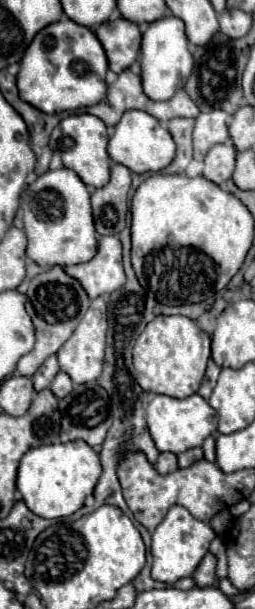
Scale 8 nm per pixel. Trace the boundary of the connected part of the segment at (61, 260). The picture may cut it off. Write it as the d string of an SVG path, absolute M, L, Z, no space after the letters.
M62 167L40 175L32 185L28 185L20 207L24 211L24 231L28 235L26 255L40 267L78 265L96 255L90 193L72 169Z

